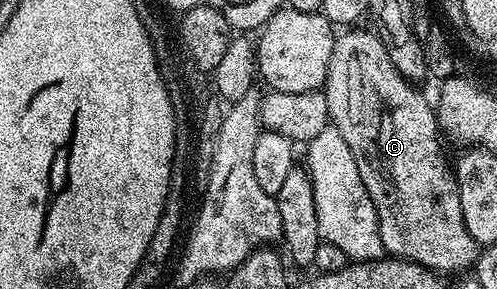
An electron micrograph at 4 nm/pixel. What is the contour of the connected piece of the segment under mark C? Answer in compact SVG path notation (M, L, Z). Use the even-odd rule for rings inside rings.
M347 29L347 31L338 36L333 49L333 57L329 61L329 73L325 84L325 94L327 104L329 105L329 113L331 114L330 122L339 130L341 137L345 137L345 141L349 145L350 151L353 153L353 161L357 161L357 170L361 172L361 181L365 181L365 189L369 189L369 197L373 201L373 209L377 209L377 221L379 222L379 232L381 233L381 241L384 250L394 258L409 259L415 263L421 264L433 271L440 273L448 273L447 271L467 270L474 266L474 262L478 259L479 245L475 242L475 238L469 233L469 229L465 229L465 221L461 213L461 197L459 196L459 186L455 180L455 173L452 164L447 163L447 159L443 156L443 147L439 144L441 140L441 132L439 130L439 120L437 118L436 108L418 91L416 84L412 80L404 77L397 69L397 65L393 63L389 57L389 53L385 49L382 38L378 34L370 35L367 31L355 31L359 29Z

